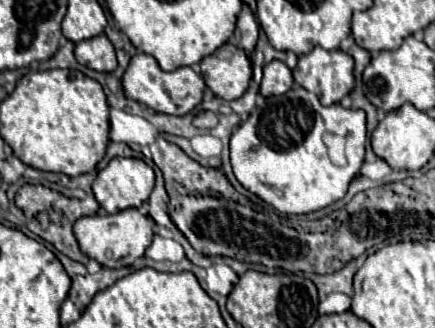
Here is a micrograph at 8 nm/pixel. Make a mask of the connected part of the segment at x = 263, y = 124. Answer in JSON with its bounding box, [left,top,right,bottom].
[230,85,366,213]

